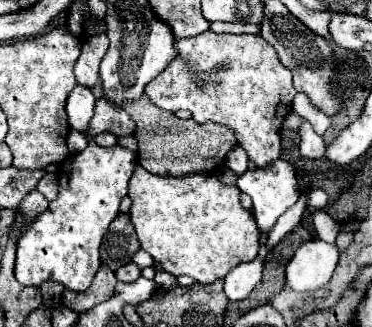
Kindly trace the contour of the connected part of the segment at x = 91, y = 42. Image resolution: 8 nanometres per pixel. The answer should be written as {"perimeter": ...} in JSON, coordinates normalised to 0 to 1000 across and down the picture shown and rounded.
{"perimeter":[[[285,104],[242,110],[242,116],[226,122],[215,177],[210,177],[204,202],[199,202],[210,257],[237,263],[237,269],[247,269],[258,257],[258,245],[263,245],[263,202],[274,190],[285,153],[290,153],[290,116],[285,116]]]}

